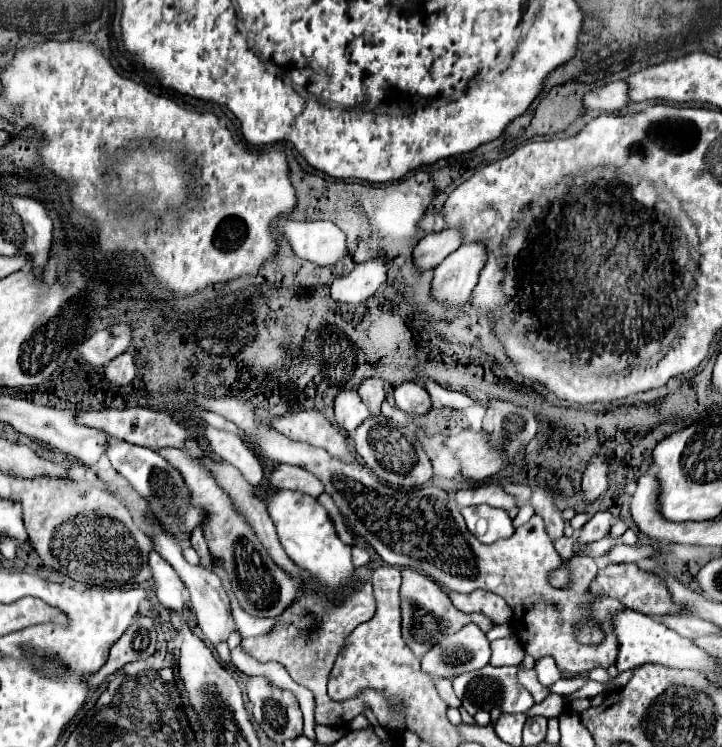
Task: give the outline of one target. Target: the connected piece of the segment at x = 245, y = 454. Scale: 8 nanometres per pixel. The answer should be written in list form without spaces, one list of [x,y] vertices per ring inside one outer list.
[[[208,426],[206,428],[206,438],[210,440],[212,452],[218,458],[234,464],[246,476],[246,480],[250,484],[254,484],[254,486],[262,484],[262,480],[264,480],[262,462],[244,446],[244,442],[238,436]]]

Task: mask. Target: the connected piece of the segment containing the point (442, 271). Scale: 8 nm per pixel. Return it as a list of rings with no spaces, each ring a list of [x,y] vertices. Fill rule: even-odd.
[[[482,244],[460,246],[438,268],[434,268],[430,294],[438,302],[460,310],[470,300],[484,262],[486,250]]]

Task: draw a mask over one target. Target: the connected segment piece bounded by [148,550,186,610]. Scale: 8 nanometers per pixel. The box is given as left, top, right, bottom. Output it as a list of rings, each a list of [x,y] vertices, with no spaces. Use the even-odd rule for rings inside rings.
[[[154,550],[150,552],[148,566],[152,570],[154,594],[156,594],[158,602],[164,604],[166,608],[182,610],[184,608],[184,600],[186,600],[186,588],[184,588],[182,580],[176,576],[174,568]]]

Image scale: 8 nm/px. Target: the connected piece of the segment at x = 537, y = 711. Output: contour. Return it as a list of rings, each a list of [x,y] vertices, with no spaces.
[[[550,694],[540,704],[534,704],[526,712],[526,716],[546,716],[546,718],[554,718],[554,716],[560,716],[560,712],[562,712],[562,696]]]

